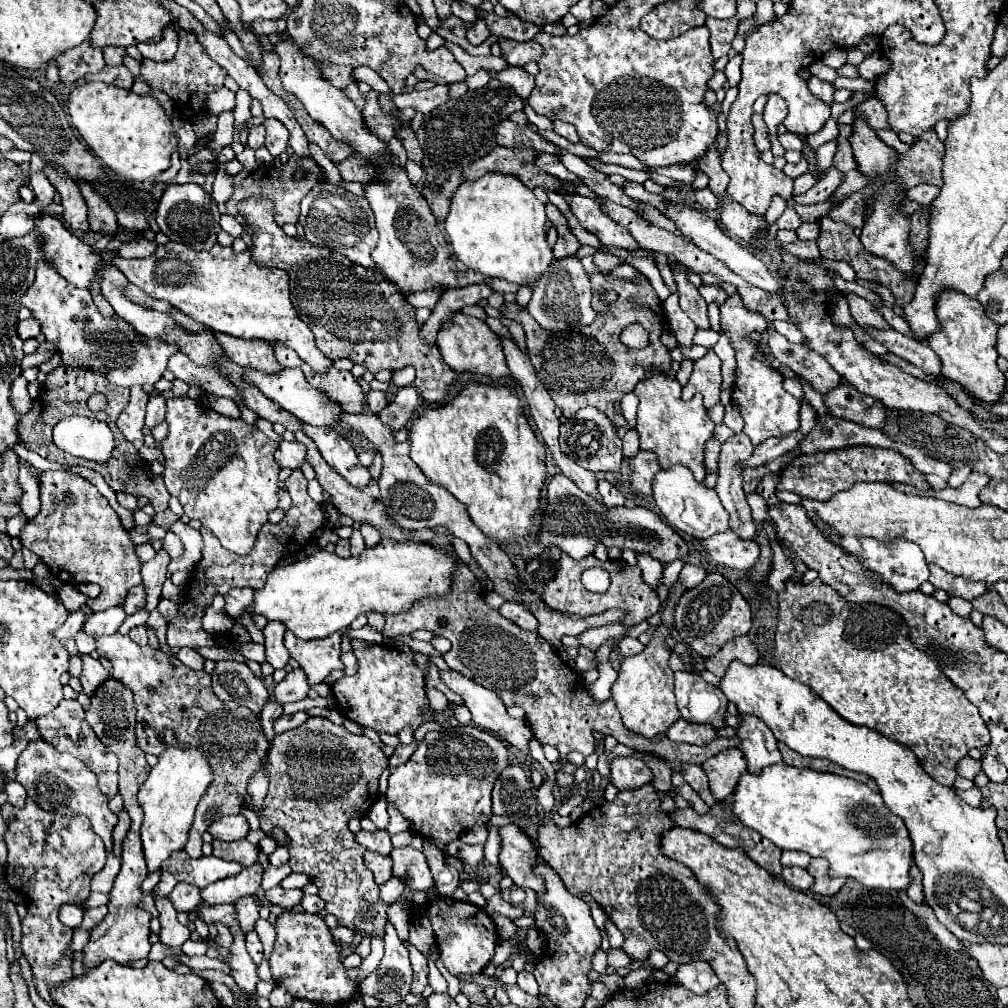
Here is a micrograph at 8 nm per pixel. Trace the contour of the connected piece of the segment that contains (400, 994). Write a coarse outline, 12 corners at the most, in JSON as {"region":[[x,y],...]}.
{"region":[[386,925],[384,957],[360,985],[384,1007],[410,993],[408,949]]}

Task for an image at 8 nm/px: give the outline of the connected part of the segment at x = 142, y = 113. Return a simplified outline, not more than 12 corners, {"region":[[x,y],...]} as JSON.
{"region":[[78,85],[72,125],[114,173],[144,181],[178,145],[152,95]]}

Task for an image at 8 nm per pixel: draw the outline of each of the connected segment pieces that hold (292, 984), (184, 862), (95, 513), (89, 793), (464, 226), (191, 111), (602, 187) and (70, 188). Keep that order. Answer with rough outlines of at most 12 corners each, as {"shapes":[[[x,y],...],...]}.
{"shapes":[[[278,915],[270,973],[292,997],[342,1005],[358,991],[324,919]],[[172,853],[160,869],[156,897],[168,897],[178,883],[204,889],[220,877],[240,873],[234,861],[214,855],[192,859]],[[46,471],[22,545],[92,611],[142,583],[128,531],[74,473]],[[44,739],[18,757],[16,781],[44,811],[86,815],[112,857],[118,817],[96,775]],[[516,177],[462,183],[444,229],[484,277],[552,263],[544,203]],[[180,33],[172,61],[144,59],[140,73],[186,115],[204,111],[206,93],[226,75]],[[560,151],[566,169],[576,173],[600,197],[642,213],[608,175],[590,167],[584,159]],[[44,167],[62,195],[64,221],[88,231],[88,207],[74,181]]]}

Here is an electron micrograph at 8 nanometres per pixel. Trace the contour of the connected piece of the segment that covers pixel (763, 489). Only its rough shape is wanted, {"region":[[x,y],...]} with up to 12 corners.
{"region":[[766,475],[756,493],[768,501],[778,505],[776,481]]}

